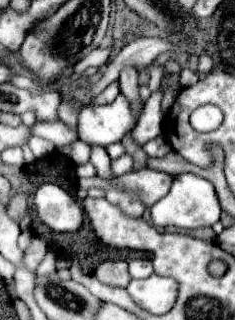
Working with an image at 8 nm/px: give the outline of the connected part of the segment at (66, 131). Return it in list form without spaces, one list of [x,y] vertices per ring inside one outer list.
[[[63,121],[57,123],[35,123],[29,131],[31,137],[43,137],[55,147],[65,147],[77,139],[77,133],[71,131]]]

